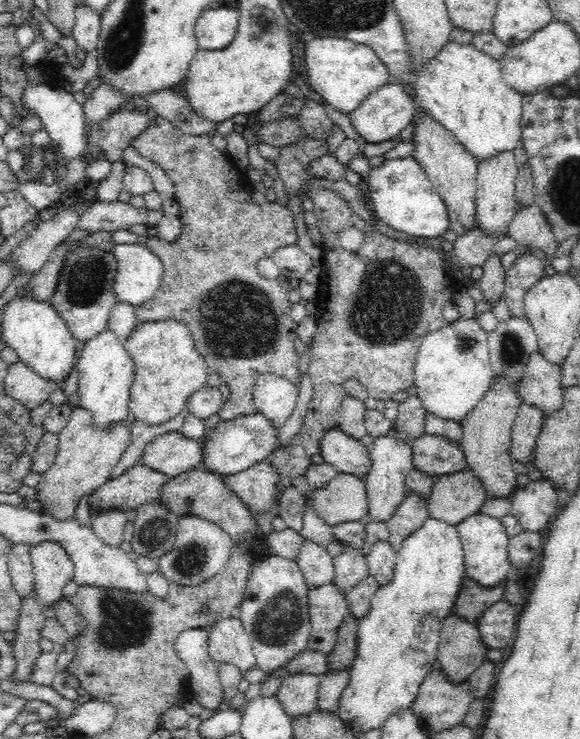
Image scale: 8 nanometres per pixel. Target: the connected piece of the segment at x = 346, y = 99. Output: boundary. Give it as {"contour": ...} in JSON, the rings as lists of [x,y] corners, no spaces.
{"contour":[[[314,37],[305,44],[304,60],[307,74],[302,83],[308,92],[347,115],[354,112],[377,88],[390,82],[387,68],[371,48],[345,38]]]}

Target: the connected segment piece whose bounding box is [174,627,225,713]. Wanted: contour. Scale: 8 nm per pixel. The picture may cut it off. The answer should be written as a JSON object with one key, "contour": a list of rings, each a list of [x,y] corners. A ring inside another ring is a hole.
{"contour":[[[196,627],[180,632],[174,642],[174,649],[190,672],[194,698],[202,709],[214,713],[219,711],[225,693],[217,674],[218,663],[209,652],[209,630]]]}

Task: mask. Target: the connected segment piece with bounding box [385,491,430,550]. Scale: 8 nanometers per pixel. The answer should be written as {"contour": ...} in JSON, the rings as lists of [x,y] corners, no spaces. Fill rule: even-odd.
{"contour":[[[407,491],[394,514],[385,522],[394,550],[400,548],[406,536],[420,528],[429,515],[427,499],[418,492]]]}

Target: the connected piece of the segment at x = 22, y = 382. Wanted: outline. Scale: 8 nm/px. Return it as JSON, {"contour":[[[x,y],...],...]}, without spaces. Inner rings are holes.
{"contour":[[[20,358],[9,364],[4,380],[7,394],[24,403],[28,409],[48,401],[52,392],[58,388],[62,389],[62,386],[63,382],[58,379],[47,379],[38,375]]]}

